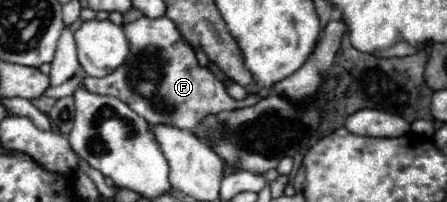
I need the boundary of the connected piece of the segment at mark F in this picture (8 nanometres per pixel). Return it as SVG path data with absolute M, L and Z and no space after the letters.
M139 17L137 21L123 25L123 29L131 53L121 67L117 67L105 77L89 77L85 73L75 73L63 85L49 87L47 95L59 99L65 95L73 95L77 87L85 87L87 91L97 95L119 97L151 125L171 125L189 131L195 131L209 115L219 115L259 101L259 95L247 95L243 101L229 97L225 85L207 67L199 65L193 47L181 37L179 29L171 19Z

